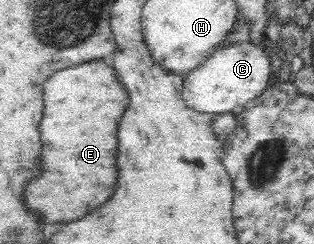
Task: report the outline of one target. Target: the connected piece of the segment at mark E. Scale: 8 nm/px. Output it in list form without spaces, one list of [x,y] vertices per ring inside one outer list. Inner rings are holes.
[[[96,59],[54,73],[44,85],[42,177],[28,183],[26,205],[46,223],[82,219],[106,203],[118,185],[118,123],[130,105],[128,91],[106,59]],[[78,207],[78,209],[74,209]]]

